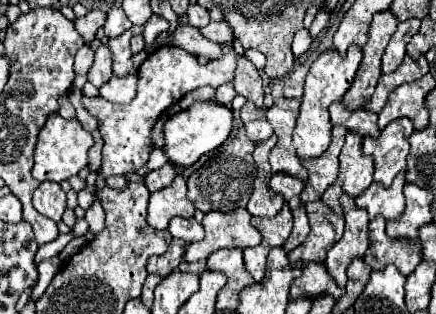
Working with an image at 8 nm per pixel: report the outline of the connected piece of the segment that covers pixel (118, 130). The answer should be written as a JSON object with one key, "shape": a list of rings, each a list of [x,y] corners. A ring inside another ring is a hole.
{"shape":[[[232,42],[222,44],[224,54],[216,60],[210,60],[208,64],[200,64],[194,54],[174,48],[174,46],[162,46],[154,50],[144,64],[138,68],[138,92],[136,98],[130,104],[108,104],[104,98],[88,98],[84,96],[82,102],[86,110],[98,120],[98,130],[104,138],[104,150],[102,150],[102,176],[108,178],[112,174],[130,174],[142,168],[148,162],[150,156],[150,132],[158,120],[158,116],[174,102],[184,98],[188,92],[212,86],[218,88],[226,82],[234,80],[234,68],[236,68],[236,50]]]}

